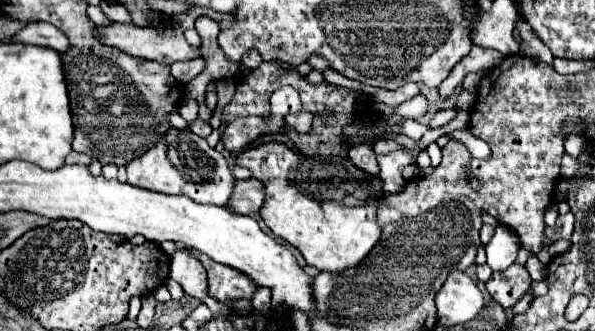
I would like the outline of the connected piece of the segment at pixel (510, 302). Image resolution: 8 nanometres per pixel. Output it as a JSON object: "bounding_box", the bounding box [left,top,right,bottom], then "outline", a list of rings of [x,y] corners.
{"bounding_box":[486,264,530,308],"outline":[[[512,264],[504,272],[494,272],[486,282],[486,290],[502,308],[512,308],[530,288],[530,274],[524,266]]]}

